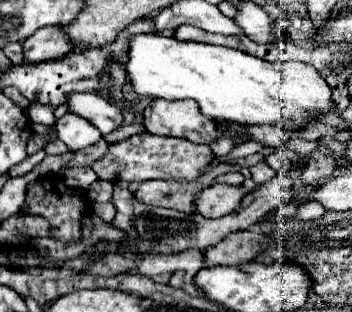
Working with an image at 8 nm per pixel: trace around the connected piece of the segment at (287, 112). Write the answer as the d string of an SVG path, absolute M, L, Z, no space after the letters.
M154 33L136 35L130 41L126 73L140 95L168 101L194 99L200 105L200 113L218 123L296 125L298 129L290 131L294 137L306 125L316 123L316 115L336 111L328 83L306 63L270 63L238 49L178 41Z

